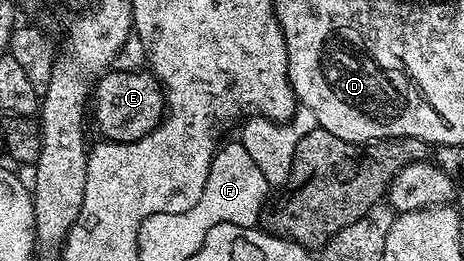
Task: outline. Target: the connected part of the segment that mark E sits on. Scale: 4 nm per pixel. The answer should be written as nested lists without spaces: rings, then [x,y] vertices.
[[[110,69],[98,78],[91,94],[92,117],[93,114],[97,117],[100,137],[110,142],[134,142],[147,136],[156,126],[161,125],[166,109],[161,83],[144,69]]]

